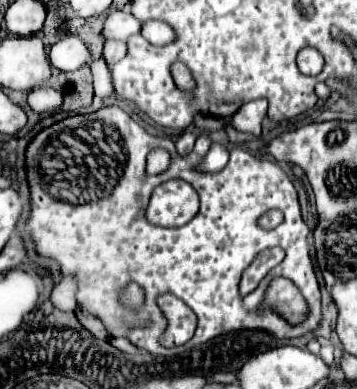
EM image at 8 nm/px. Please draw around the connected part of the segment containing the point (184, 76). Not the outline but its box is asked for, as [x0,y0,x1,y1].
[173,63,193,91]

